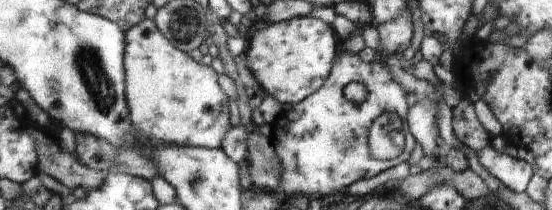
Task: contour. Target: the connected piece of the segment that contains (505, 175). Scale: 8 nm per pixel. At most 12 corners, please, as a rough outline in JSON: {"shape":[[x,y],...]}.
{"shape":[[495,151],[478,153],[479,164],[513,192],[534,175],[523,159]]}

